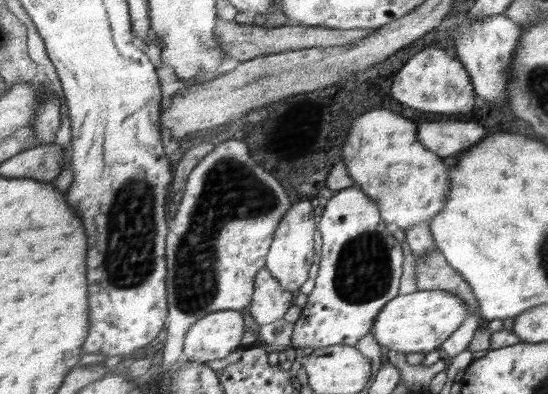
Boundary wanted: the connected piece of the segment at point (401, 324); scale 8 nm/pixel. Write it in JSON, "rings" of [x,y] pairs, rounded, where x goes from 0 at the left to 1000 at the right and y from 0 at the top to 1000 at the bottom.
{"rings":[[[808,736],[765,739],[724,751],[701,774],[679,825],[693,878],[745,896],[783,896],[796,888],[823,845],[830,845],[852,805],[852,772],[832,746]]]}

